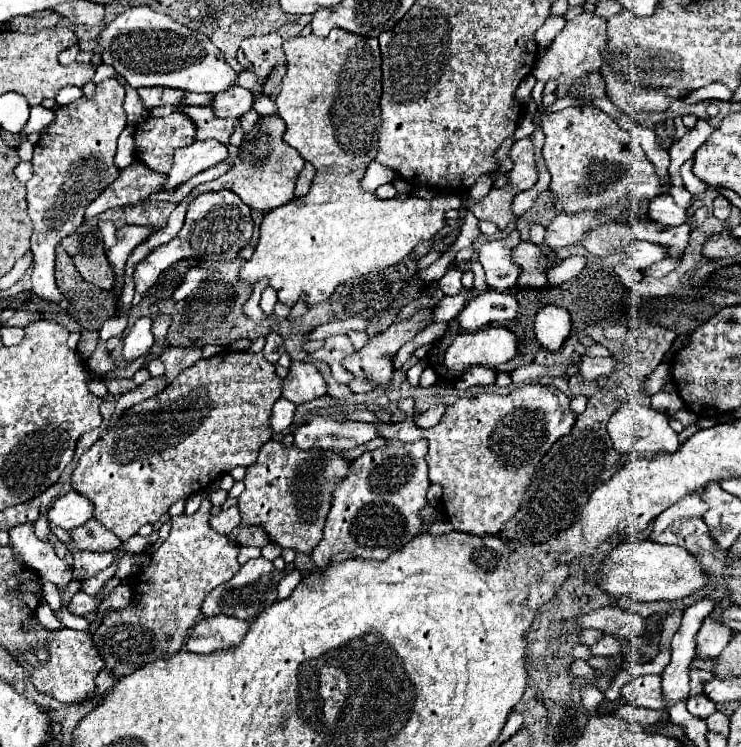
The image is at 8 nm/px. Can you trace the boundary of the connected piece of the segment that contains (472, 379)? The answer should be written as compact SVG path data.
M470 368L466 372L466 382L464 386L456 386L458 390L466 390L470 386L492 386L496 382L496 372L490 368Z

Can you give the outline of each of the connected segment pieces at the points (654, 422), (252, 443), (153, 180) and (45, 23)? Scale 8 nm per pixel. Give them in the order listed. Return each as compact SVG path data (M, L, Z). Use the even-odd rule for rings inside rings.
M628 402L620 406L608 420L608 434L614 448L620 454L638 454L638 456L656 456L662 452L676 452L680 442L678 434L668 424L668 414L654 408L646 408L638 402Z
M226 350L218 356L202 358L180 372L160 394L130 408L116 428L84 452L72 474L72 488L94 504L94 518L102 520L106 528L126 542L140 530L140 526L156 524L174 502L210 488L232 468L254 462L262 444L272 438L270 414L280 396L282 380L276 374L274 364L270 364L262 352Z
M130 164L128 168L122 170L122 176L114 180L88 208L86 208L86 218L96 218L108 208L116 206L134 206L140 200L148 198L152 192L162 190L162 180L164 174L158 174L150 170L146 164Z
M50 12L46 16L20 16L18 20L8 22L8 30L18 30L18 32L38 32L44 28L56 26L60 20L58 12Z

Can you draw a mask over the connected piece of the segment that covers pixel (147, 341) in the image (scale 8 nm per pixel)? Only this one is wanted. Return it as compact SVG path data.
M144 316L144 318L138 318L136 324L128 330L128 334L124 336L124 360L126 362L132 362L150 352L154 344L150 326L152 326L152 320Z

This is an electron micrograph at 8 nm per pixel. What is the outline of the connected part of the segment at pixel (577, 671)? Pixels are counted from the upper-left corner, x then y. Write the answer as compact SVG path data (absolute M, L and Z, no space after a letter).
M576 660L574 664L572 664L572 674L574 676L578 676L578 678L586 678L586 680L594 680L596 676L600 676L600 672L596 672L586 660Z

